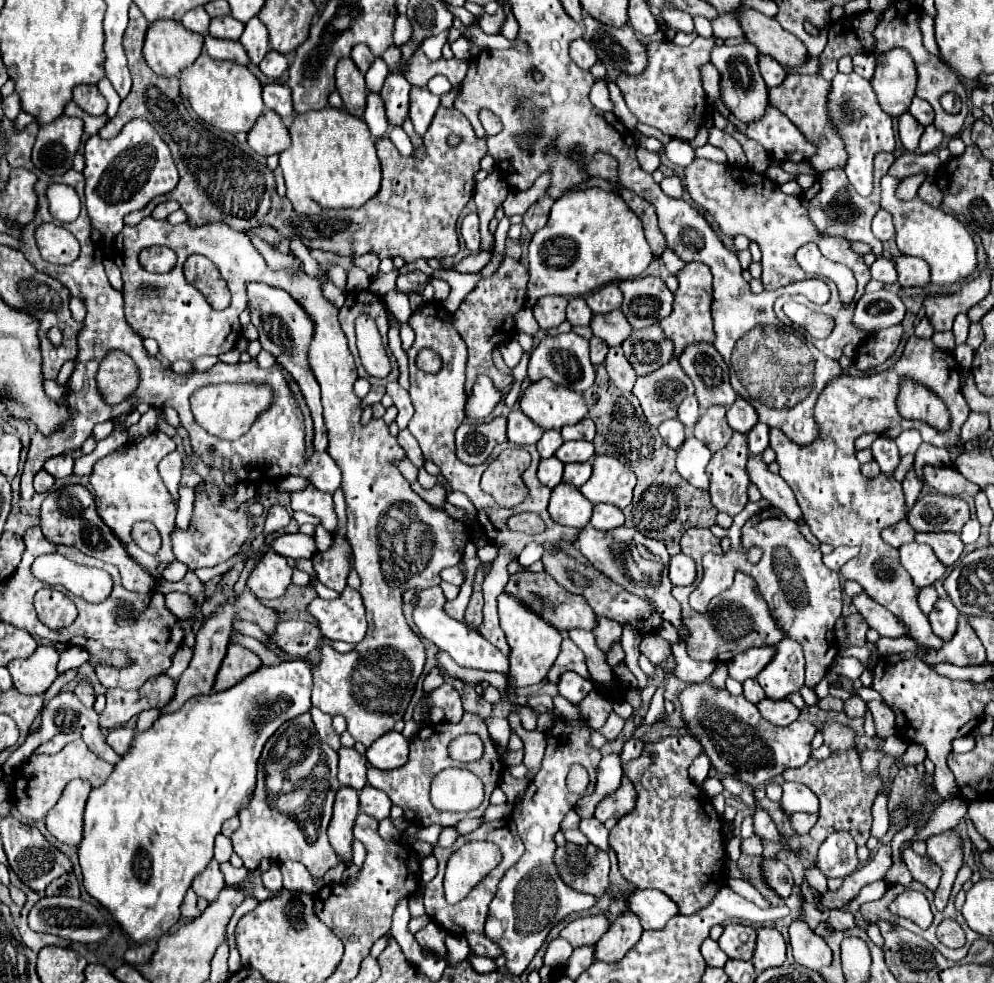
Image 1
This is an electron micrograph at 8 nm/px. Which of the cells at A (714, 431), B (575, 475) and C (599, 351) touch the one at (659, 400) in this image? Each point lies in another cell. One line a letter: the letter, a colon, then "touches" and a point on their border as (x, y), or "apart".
A: apart
B: apart
C: apart

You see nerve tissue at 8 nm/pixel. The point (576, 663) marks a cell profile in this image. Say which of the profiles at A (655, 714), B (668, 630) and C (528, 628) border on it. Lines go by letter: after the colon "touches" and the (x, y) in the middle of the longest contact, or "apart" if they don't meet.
A: apart
B: apart
C: touches (555, 658)

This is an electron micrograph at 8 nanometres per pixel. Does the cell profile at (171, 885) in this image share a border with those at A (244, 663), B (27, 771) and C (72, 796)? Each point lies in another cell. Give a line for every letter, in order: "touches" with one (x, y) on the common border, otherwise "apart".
A: touches (238, 681)
B: touches (105, 780)
C: touches (83, 816)

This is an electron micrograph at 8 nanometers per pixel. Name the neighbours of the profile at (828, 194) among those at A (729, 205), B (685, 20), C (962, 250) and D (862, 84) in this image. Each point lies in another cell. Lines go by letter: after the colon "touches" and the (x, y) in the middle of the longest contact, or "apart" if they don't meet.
A: touches (814, 223)
B: apart
C: touches (879, 190)
D: touches (872, 174)

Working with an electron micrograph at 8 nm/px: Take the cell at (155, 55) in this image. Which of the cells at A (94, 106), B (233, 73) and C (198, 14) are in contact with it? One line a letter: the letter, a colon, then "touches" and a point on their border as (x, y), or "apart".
A: apart
B: touches (195, 58)
C: touches (190, 30)

